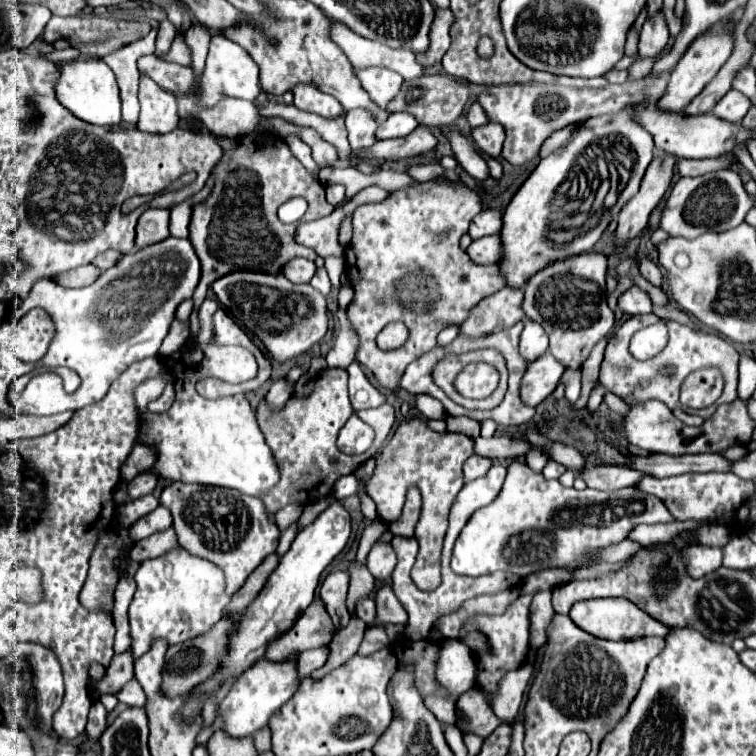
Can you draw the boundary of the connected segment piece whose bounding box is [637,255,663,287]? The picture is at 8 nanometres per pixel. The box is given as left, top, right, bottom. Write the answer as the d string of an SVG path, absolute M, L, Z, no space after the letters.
M649 255L639 257L637 263L639 263L639 271L641 271L641 275L643 275L647 281L651 281L655 287L659 287L659 285L663 283L663 275L661 275L657 263L655 263Z

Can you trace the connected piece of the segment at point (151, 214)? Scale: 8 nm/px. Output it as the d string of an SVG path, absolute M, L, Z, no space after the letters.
M151 209L139 217L135 239L137 249L159 243L167 237L169 237L169 209Z

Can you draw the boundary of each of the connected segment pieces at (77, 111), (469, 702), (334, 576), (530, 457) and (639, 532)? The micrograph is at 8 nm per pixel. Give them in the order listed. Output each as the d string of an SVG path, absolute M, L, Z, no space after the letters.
M103 59L73 61L61 67L61 79L57 85L59 103L63 103L71 113L93 125L119 125L121 123L121 95L113 71L103 63Z
M477 687L463 693L463 697L457 701L455 717L457 717L457 727L463 733L471 731L483 739L488 737L495 727L501 725L501 721L497 721L495 713L485 701L485 696Z
M329 573L319 589L321 599L325 601L327 613L331 615L333 623L337 629L345 627L349 621L349 611L345 607L345 595L347 595L347 587L349 587L349 575L347 573Z
M535 447L535 453L527 453L527 465L535 471L535 473L541 473L541 469L545 467L545 463L549 461L551 457L543 451L543 449L539 449L539 447Z
M675 521L667 525L639 525L635 527L627 539L639 545L659 545L659 541L671 541L671 537L681 529L699 529L699 521Z

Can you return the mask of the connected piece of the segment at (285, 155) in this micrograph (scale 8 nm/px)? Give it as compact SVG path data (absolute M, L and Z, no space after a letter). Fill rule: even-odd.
M255 133L255 137L243 137L235 151L225 153L225 157L215 165L213 173L215 189L205 203L193 207L189 225L189 241L193 243L201 261L201 281L192 296L195 307L189 317L188 344L195 343L195 337L200 331L199 305L206 298L207 289L213 281L233 271L257 271L279 275L281 269L295 257L317 259L317 253L311 247L299 245L295 241L295 231L301 223L321 219L333 211L333 207L325 201L325 189L321 181L313 173L309 173L297 157L293 157L285 139L277 135L259 137L259 133ZM293 197L303 197L309 203L309 207L299 221L287 225L277 219L277 209Z

